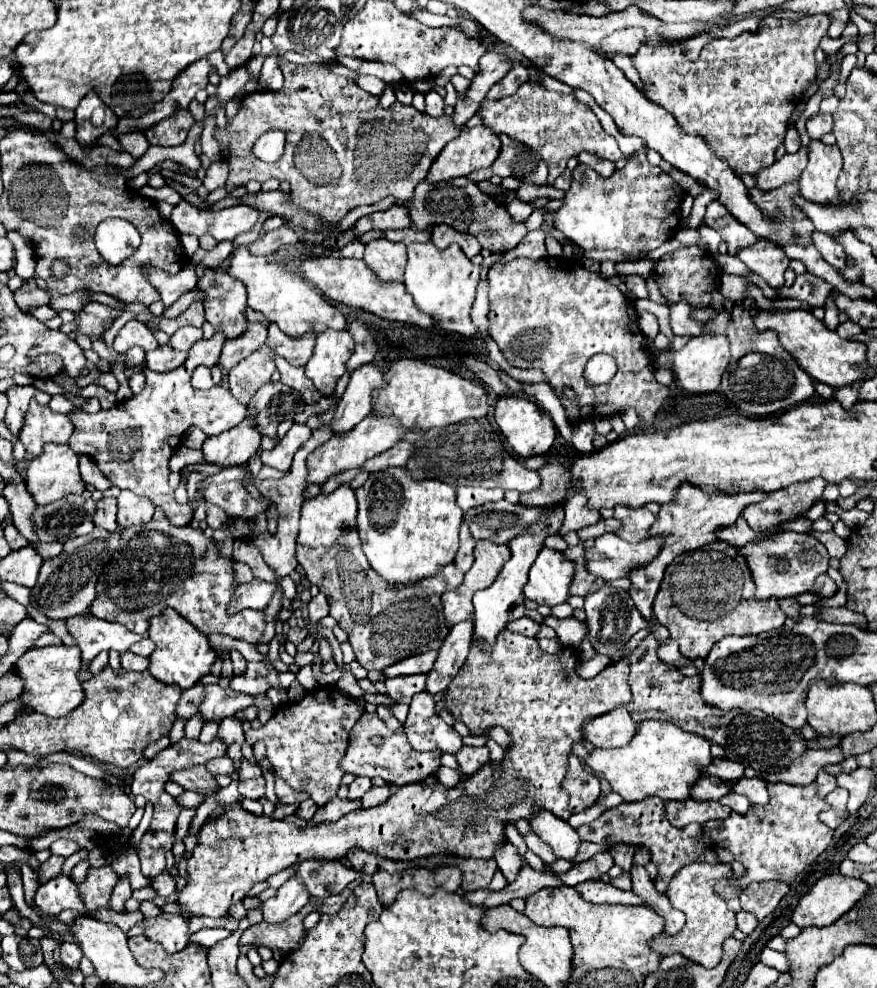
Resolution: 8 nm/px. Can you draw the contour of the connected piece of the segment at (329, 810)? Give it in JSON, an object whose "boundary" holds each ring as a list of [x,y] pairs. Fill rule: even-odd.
{"boundary":[[[336,796],[336,798],[328,800],[326,806],[314,814],[312,822],[336,822],[336,818],[342,818],[344,814],[358,810],[358,808],[362,808],[362,800],[350,800],[350,798],[342,800]]]}

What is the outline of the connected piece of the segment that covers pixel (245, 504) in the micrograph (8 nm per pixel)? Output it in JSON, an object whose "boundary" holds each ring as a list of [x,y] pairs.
{"boundary":[[[242,482],[208,484],[204,488],[204,498],[210,504],[220,506],[228,514],[228,518],[244,518],[244,520],[250,520],[258,512],[264,512],[266,510],[266,504],[256,502],[246,492],[246,488],[242,486]]]}

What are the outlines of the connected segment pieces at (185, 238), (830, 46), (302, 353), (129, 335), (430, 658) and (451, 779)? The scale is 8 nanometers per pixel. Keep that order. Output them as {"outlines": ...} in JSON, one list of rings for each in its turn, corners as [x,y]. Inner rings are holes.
{"outlines":[[[[180,234],[179,237],[184,253],[191,257],[199,248],[198,237],[191,234]]],[[[824,36],[822,38],[822,42],[820,42],[820,48],[826,52],[826,54],[834,54],[834,52],[838,52],[838,48],[844,44],[844,40],[842,38],[830,38],[830,36]]],[[[276,324],[268,326],[268,338],[266,344],[282,358],[286,358],[292,366],[306,366],[312,348],[314,348],[314,338],[316,334],[308,332],[300,338],[288,338]]],[[[130,320],[126,322],[126,326],[118,332],[116,340],[114,340],[114,350],[116,352],[126,352],[132,346],[140,346],[146,352],[154,350],[158,346],[158,340],[154,338],[154,334],[146,328],[146,324],[138,322],[138,320]]],[[[424,652],[424,654],[416,654],[412,658],[406,658],[404,662],[396,662],[396,666],[388,666],[384,670],[384,674],[388,678],[394,676],[402,676],[402,674],[428,674],[436,662],[438,652]]],[[[440,766],[440,770],[438,770],[436,774],[438,774],[438,780],[440,780],[444,786],[448,786],[448,788],[456,786],[458,780],[460,780],[460,774],[458,774],[456,770],[452,770],[452,768],[446,768],[446,766]]]]}

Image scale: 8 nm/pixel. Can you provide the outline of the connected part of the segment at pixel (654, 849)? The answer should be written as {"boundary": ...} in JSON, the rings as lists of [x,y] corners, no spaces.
{"boundary":[[[644,798],[640,802],[622,802],[614,808],[610,808],[608,812],[600,814],[592,824],[580,826],[578,834],[582,840],[588,842],[596,842],[596,844],[608,844],[614,846],[618,842],[626,842],[626,844],[634,844],[634,846],[646,846],[650,850],[652,862],[658,866],[658,880],[656,880],[656,890],[664,892],[670,884],[670,878],[674,878],[674,874],[692,862],[698,862],[704,858],[704,850],[710,862],[710,854],[712,854],[712,862],[718,862],[717,854],[713,848],[708,848],[701,840],[701,826],[692,823],[685,828],[674,828],[664,814],[664,800],[662,798]]]}

